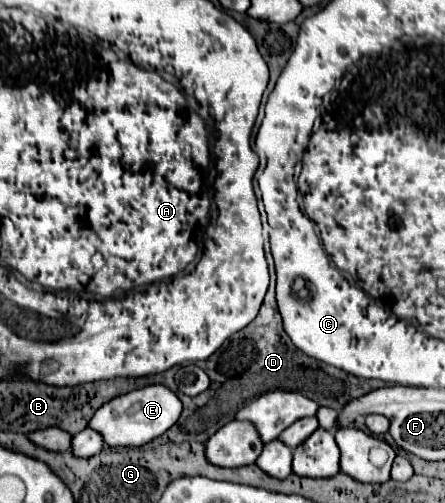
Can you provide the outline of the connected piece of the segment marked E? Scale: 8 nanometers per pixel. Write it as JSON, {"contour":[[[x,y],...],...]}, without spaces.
{"contour":[[[147,385],[101,405],[87,427],[97,431],[107,447],[141,447],[151,439],[163,435],[173,423],[177,423],[179,415],[181,401],[175,393],[171,393],[163,385]]]}

